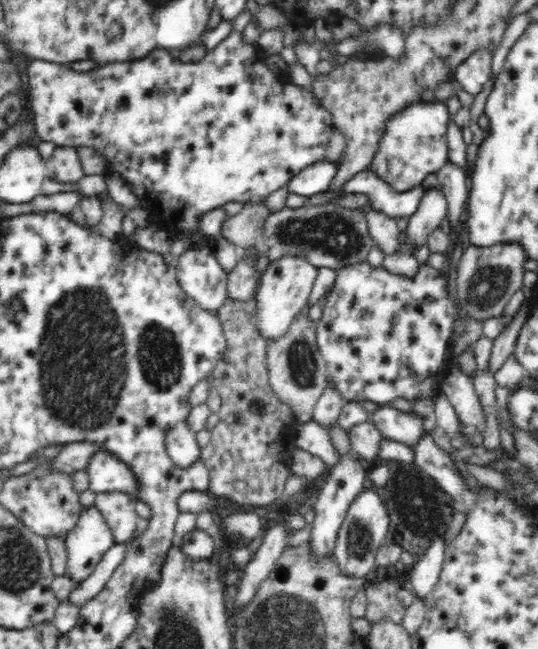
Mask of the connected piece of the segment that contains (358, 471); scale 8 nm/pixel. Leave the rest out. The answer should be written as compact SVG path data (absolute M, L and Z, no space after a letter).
M348 455L341 456L341 462L330 466L328 475L330 475L330 478L322 486L322 490L318 494L318 500L316 500L313 507L315 518L311 524L310 546L312 546L312 554L316 558L326 558L326 556L333 554L340 526L342 526L342 522L348 514L348 508L350 508L354 499L365 490L364 486L366 486L366 470L362 468L362 462L354 460L354 458L348 458Z

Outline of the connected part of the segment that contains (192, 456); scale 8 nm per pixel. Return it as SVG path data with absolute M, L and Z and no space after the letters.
M185 421L165 436L167 454L176 467L190 467L201 458L202 449L198 446L196 435Z

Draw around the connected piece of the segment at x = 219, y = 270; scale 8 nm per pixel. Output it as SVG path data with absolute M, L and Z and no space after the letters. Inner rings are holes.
M180 258L180 266L178 266L177 282L180 283L180 288L188 298L192 299L198 306L205 311L219 310L226 302L227 296L227 274L226 269L219 263L218 260L210 258L210 260L202 260L196 262L196 258Z

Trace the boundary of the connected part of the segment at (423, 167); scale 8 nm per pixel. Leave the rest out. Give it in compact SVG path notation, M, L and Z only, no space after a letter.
M422 100L414 101L402 110L395 112L385 120L383 135L378 143L369 169L375 172L385 183L397 192L408 192L428 174L438 172L449 162L447 145L447 126L452 115L442 101L431 103Z

